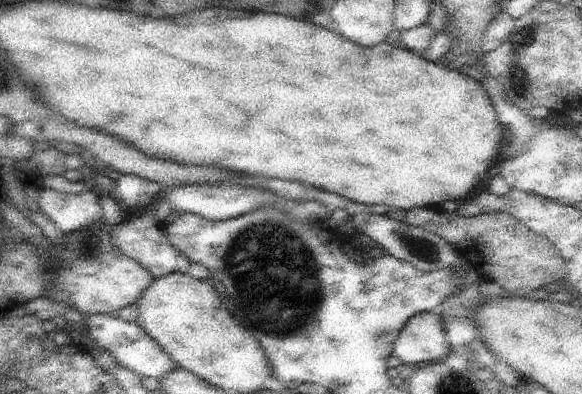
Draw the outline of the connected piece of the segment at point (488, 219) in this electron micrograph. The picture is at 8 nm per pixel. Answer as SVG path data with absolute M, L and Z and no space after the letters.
M443 207L415 209L405 213L405 221L411 227L433 233L441 237L469 269L475 269L483 281L497 283L509 295L527 299L537 293L547 283L563 281L565 267L563 261L553 251L543 237L537 237L529 229L525 229L517 219L507 213L483 213L479 217L461 217L457 213L447 215Z

